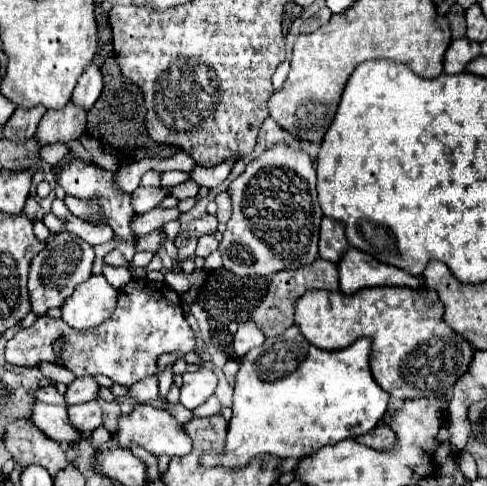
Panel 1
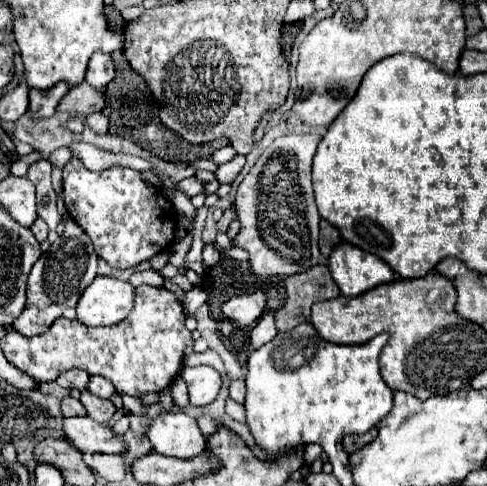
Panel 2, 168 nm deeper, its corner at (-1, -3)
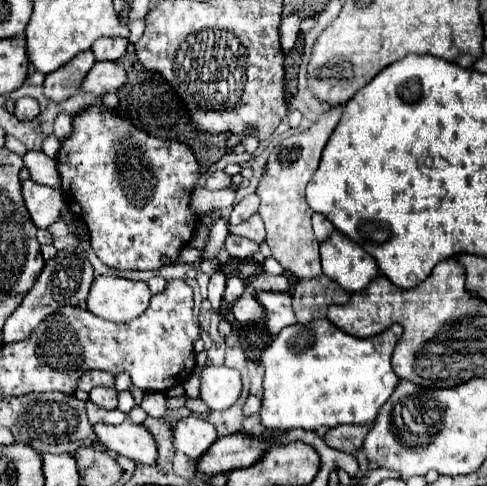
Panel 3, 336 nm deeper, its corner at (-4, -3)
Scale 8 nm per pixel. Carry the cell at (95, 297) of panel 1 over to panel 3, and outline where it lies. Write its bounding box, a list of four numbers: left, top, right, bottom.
[88,276,150,322]

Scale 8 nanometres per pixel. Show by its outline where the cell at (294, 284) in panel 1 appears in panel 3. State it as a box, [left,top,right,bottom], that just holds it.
[292,274,350,324]

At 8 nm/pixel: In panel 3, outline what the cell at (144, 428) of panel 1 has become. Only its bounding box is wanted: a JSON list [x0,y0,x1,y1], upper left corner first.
[172,414,218,460]

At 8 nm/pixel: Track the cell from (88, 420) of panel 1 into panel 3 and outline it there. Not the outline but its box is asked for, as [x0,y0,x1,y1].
[90,386,118,410]

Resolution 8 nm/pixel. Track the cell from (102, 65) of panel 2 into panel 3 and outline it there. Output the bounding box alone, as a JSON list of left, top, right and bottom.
[92,38,126,60]

